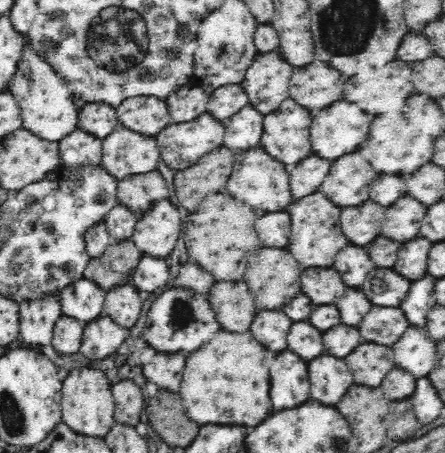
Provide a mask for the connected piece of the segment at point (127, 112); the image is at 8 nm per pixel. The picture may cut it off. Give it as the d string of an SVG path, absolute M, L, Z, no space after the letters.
M157 97L130 98L114 111L121 127L146 137L156 137L174 122L168 111L167 102Z

